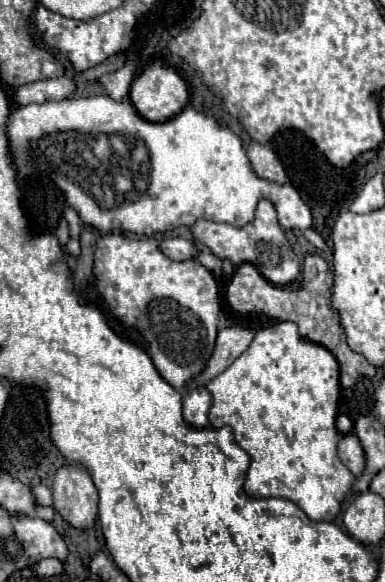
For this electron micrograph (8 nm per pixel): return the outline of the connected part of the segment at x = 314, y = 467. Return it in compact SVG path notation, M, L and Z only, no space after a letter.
M276 322L256 332L248 350L232 362L228 370L208 382L212 394L209 424L212 428L230 426L236 442L248 452L250 468L244 490L252 498L292 500L310 520L334 520L342 508L354 476L336 458L336 406L340 396L340 368L336 358L318 344L302 340L294 322Z

